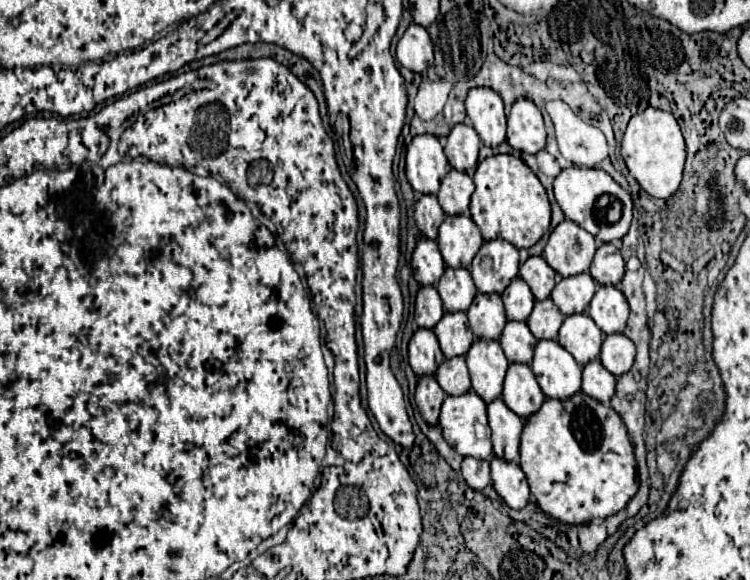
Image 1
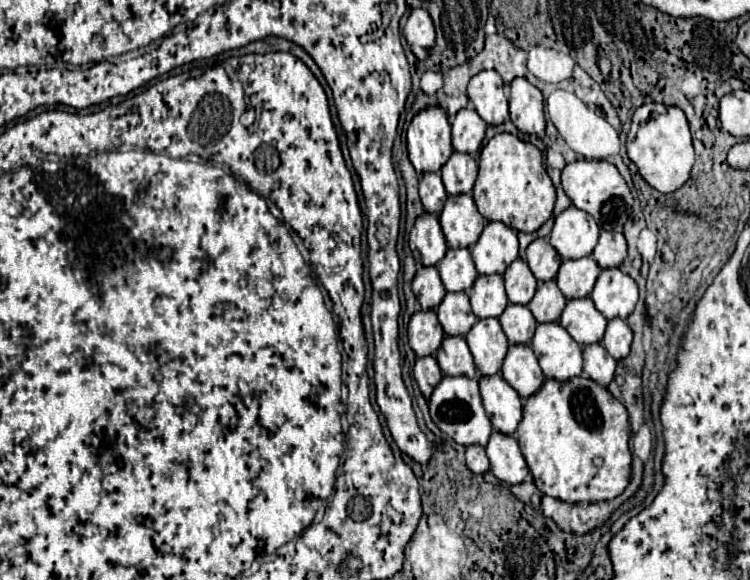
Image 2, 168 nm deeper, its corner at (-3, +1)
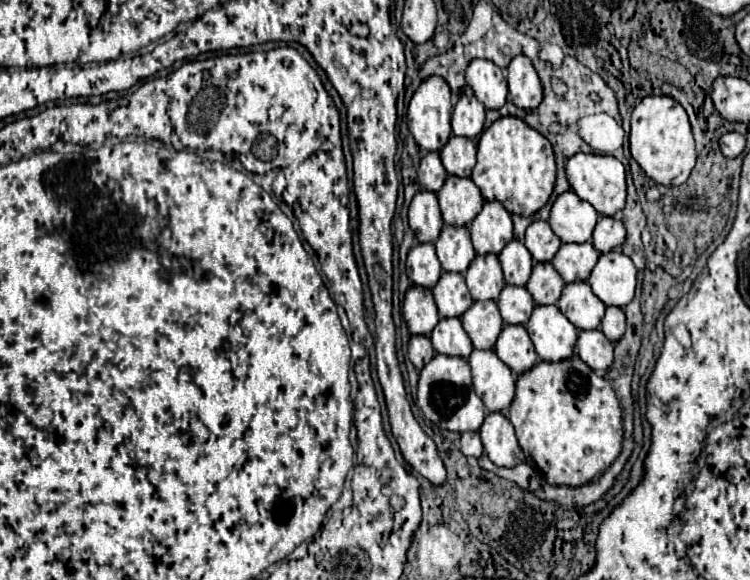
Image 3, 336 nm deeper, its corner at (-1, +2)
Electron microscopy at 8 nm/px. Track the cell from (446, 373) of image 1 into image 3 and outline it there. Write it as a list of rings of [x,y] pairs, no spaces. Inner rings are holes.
[[[457,317],[439,319],[439,323],[431,331],[431,343],[437,353],[459,355],[465,359],[473,351],[473,343]]]

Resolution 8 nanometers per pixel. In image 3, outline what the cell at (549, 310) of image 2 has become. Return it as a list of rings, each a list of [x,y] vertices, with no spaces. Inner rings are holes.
[[[539,261],[533,263],[533,273],[527,281],[527,289],[537,305],[557,303],[557,297],[561,297],[563,287],[565,281],[551,263],[539,263]]]

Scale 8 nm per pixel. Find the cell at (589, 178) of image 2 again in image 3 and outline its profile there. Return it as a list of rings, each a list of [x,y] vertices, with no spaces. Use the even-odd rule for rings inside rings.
[[[577,153],[573,155],[567,165],[567,177],[571,183],[571,189],[583,199],[589,201],[597,213],[601,215],[615,215],[625,207],[627,187],[625,187],[625,167],[619,159],[611,155],[595,155],[595,153]]]

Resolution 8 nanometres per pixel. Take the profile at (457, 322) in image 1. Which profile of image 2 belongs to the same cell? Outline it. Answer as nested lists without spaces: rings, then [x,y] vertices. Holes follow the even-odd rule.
[[[445,294],[443,302],[437,308],[437,316],[445,336],[467,336],[467,332],[477,322],[471,312],[467,294]]]

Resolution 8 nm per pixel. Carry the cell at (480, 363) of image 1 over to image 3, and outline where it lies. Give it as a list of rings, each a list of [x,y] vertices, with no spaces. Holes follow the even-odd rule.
[[[491,299],[473,301],[473,305],[461,315],[461,323],[477,349],[493,349],[503,329],[503,319],[499,315],[497,303]]]

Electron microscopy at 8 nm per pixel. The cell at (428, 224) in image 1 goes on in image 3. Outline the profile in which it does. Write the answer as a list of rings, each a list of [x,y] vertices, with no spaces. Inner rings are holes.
[[[427,151],[421,159],[421,167],[417,173],[419,173],[421,187],[437,193],[447,177],[447,171],[439,159],[439,151]]]

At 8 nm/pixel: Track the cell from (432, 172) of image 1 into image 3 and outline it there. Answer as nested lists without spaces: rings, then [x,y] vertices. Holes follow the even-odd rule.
[[[431,75],[427,79],[421,81],[421,85],[417,87],[417,91],[411,97],[409,109],[407,109],[407,123],[409,123],[409,131],[415,137],[415,143],[423,149],[423,151],[439,151],[445,141],[451,137],[451,89],[447,85],[447,81],[439,75]]]

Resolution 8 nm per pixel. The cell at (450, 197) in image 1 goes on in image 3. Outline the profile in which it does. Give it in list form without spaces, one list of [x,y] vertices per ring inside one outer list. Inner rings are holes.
[[[451,135],[439,153],[441,153],[441,161],[443,161],[447,173],[453,173],[457,177],[469,177],[471,169],[475,165],[477,141],[469,139],[469,137]]]

